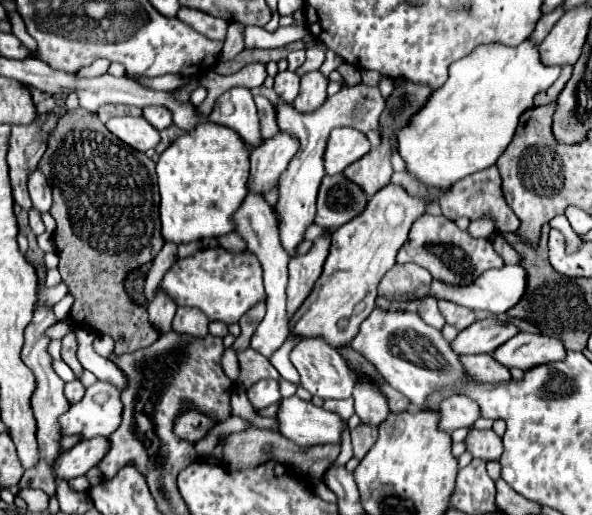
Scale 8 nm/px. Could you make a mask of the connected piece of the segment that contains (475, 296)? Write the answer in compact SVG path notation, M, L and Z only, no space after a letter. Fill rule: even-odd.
M504 265L500 269L488 269L484 275L480 275L472 285L468 287L448 287L442 281L432 281L430 293L436 295L438 299L446 299L452 301L456 305L468 307L468 309L484 309L490 311L494 315L506 313L510 307L514 307L518 303L518 299L522 299L526 291L526 271L522 265Z

